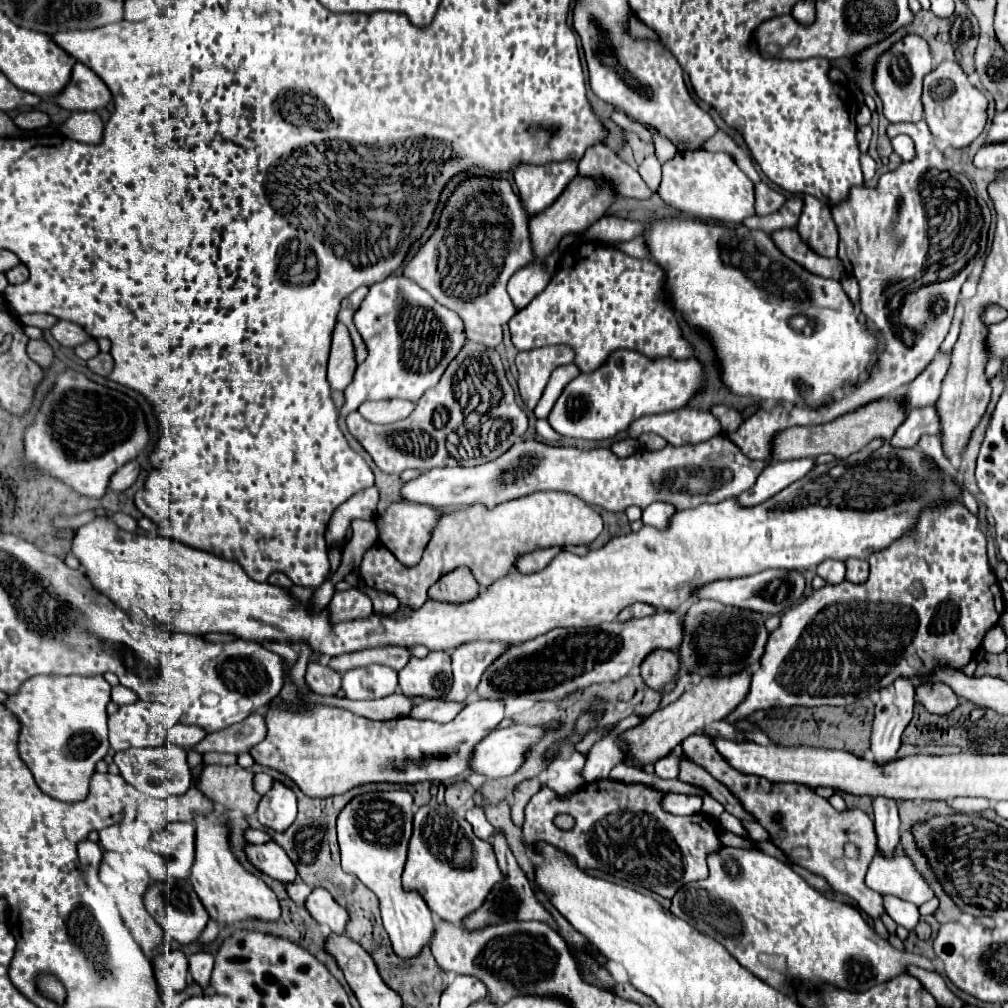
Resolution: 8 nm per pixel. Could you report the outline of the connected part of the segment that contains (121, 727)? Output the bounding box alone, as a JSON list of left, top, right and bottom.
[108,702,184,752]

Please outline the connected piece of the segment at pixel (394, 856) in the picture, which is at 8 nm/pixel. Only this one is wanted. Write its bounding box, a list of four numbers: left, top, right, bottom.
[336,790,434,956]

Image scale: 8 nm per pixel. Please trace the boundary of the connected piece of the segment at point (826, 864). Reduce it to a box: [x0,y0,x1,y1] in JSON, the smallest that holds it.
[682,734,882,916]

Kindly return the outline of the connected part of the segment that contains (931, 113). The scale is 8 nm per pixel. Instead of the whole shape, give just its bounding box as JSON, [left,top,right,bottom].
[922,62,988,148]

